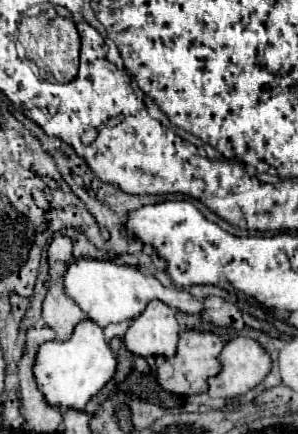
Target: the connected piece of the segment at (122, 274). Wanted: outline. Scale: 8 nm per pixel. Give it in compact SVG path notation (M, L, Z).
M83 258L83 260L69 264L65 278L63 278L63 288L65 288L65 294L71 300L75 300L75 304L79 304L83 314L101 328L105 328L107 324L117 324L123 320L137 318L151 300L161 300L161 302L169 304L171 308L185 312L185 314L203 312L203 302L197 300L195 296L191 296L189 292L165 288L151 274L143 274L133 266L113 264L109 260Z

